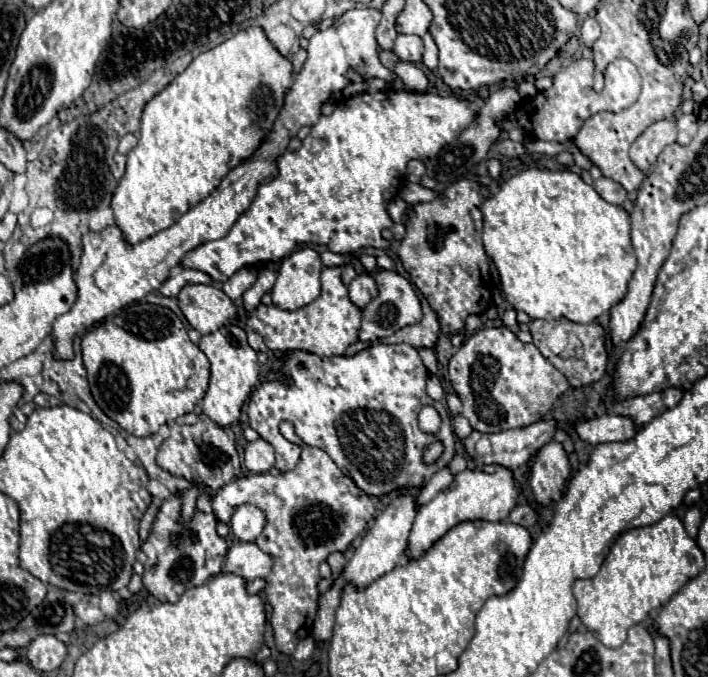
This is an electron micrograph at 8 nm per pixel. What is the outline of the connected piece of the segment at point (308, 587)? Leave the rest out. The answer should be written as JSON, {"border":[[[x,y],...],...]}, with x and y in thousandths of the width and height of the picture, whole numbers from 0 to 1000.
{"border":[[[428,659],[419,688],[408,697],[397,697],[391,703],[383,703],[377,697],[352,700],[352,703],[332,706],[323,715],[318,715],[309,724],[309,733],[304,727],[301,756],[309,765],[309,771],[323,771],[326,759],[340,744],[360,744],[376,762],[377,773],[360,802],[386,824],[386,842],[374,854],[377,857],[374,883],[383,892],[383,926],[394,963],[414,966],[419,948],[439,936],[442,916],[448,907],[448,886],[451,886],[451,874],[448,874],[448,860],[453,857],[451,833],[459,830],[468,815],[487,815],[490,806],[510,786],[516,786],[521,768],[527,768],[527,759],[530,759],[530,739],[532,736],[516,730],[493,703],[487,703],[456,665],[442,662],[442,659]]]}

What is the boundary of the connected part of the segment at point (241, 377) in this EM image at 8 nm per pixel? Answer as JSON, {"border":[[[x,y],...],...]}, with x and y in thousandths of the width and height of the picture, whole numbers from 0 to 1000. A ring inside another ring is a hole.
{"border":[[[318,479],[306,490],[284,496],[281,502],[284,520],[298,535],[298,561],[295,576],[287,588],[287,612],[304,620],[309,629],[326,629],[338,620],[340,600],[352,588],[355,576],[366,564],[366,535],[363,520],[349,508],[349,493],[335,479]]]}

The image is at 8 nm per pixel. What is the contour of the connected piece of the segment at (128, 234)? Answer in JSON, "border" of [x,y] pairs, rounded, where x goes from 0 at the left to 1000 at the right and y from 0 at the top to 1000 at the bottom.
{"border":[[[352,38],[349,44],[338,44],[306,71],[281,80],[253,112],[247,112],[244,121],[239,121],[225,136],[225,142],[213,145],[202,160],[196,213],[179,227],[179,251],[157,295],[162,328],[171,337],[177,355],[194,360],[202,352],[239,337],[264,310],[292,292],[326,248],[349,236],[349,230],[366,219],[371,201],[380,195],[411,118],[411,92],[391,77],[371,41]]]}

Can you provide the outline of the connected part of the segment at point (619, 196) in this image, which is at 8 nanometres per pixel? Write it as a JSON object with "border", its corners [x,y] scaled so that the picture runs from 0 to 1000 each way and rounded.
{"border":[[[846,263],[838,269],[838,278],[846,284],[846,290],[852,290],[852,295],[857,295],[860,301],[869,301],[869,304],[877,304],[886,292],[886,284],[877,272],[860,266],[860,263]]]}

